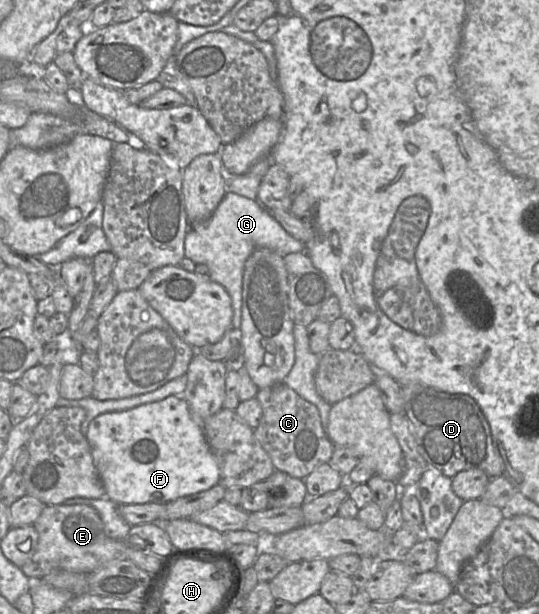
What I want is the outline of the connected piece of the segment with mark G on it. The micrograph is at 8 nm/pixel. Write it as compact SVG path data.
M227 192L213 214L205 221L189 223L185 235L184 254L195 264L205 264L210 272L210 279L221 284L231 297L233 318L232 327L239 329L242 319L242 281L245 262L257 248L268 248L284 257L290 253L304 252L305 244L295 239L266 210L258 200L252 200L233 192Z

